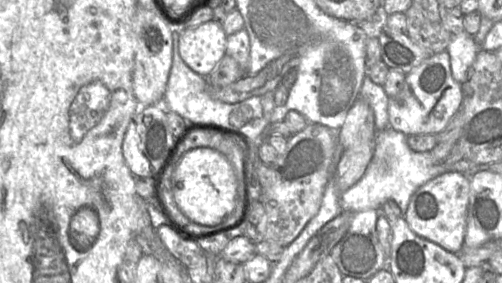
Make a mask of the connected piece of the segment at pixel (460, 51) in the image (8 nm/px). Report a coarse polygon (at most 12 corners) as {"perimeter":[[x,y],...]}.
{"perimeter":[[471,34],[452,36],[446,51],[453,78],[463,84],[479,51]]}

